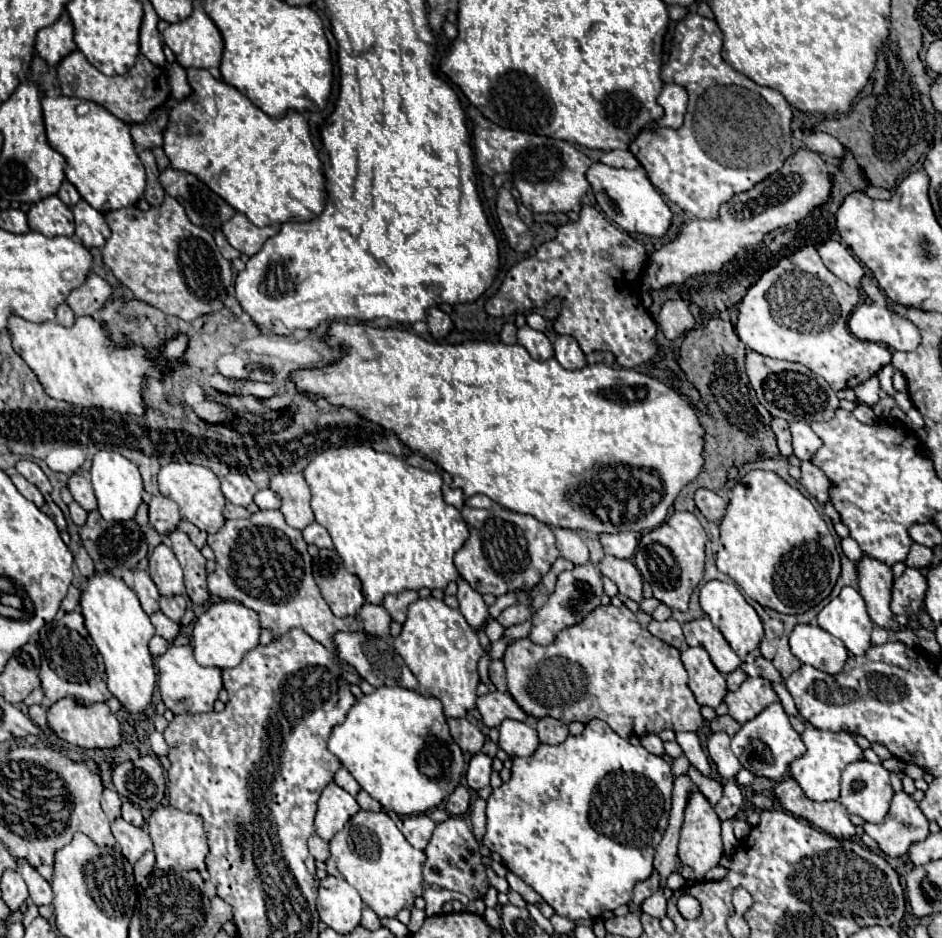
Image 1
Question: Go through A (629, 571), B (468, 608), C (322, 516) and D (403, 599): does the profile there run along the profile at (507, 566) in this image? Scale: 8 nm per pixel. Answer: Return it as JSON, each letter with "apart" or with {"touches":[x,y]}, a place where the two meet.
{"A":"apart","B":{"touches":[472,586]},"C":{"touches":[461,545]},"D":"apart"}

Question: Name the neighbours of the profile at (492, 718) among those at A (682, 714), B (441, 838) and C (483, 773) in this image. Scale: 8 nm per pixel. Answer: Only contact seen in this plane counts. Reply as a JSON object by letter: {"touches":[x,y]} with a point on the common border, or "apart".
{"A":{"touches":[519,705]},"B":"apart","C":"apart"}

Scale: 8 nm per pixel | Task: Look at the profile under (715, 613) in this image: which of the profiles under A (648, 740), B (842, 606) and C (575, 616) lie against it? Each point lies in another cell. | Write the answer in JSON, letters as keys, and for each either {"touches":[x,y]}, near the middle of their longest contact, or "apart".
{"A":"apart","B":"apart","C":"apart"}

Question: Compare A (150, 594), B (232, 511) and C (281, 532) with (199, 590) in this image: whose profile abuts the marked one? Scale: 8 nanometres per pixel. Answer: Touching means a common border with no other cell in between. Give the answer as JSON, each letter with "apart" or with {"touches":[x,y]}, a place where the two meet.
{"A":"apart","B":"apart","C":{"touches":[206,585]}}

